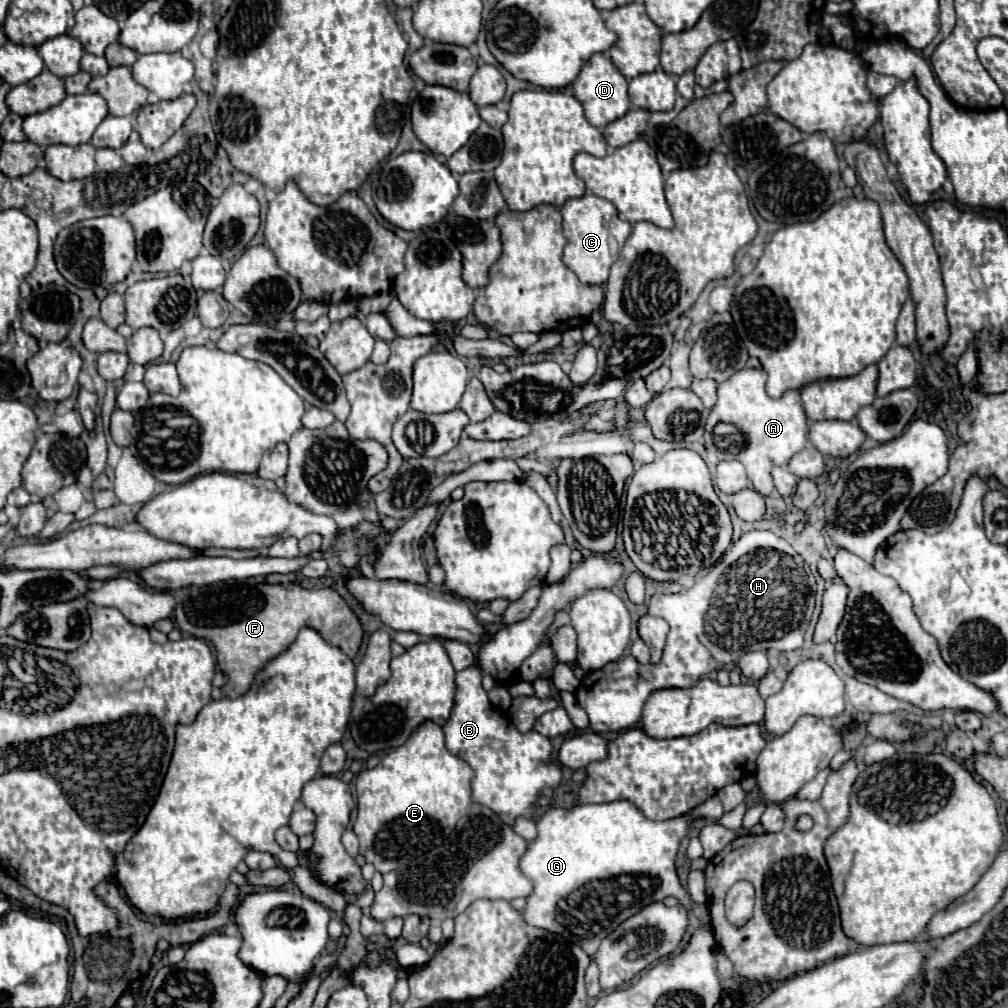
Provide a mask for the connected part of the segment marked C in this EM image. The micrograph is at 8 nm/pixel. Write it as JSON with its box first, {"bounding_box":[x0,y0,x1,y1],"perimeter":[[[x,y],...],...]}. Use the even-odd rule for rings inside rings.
{"bounding_box":[562,194,632,286],"perimeter":[[[584,194],[582,198],[568,200],[562,206],[562,218],[562,232],[568,240],[564,248],[564,264],[572,272],[576,272],[580,282],[604,286],[608,280],[610,266],[618,260],[622,246],[632,232],[632,226],[618,218],[614,204],[608,204],[608,200],[602,200],[594,194]]]}

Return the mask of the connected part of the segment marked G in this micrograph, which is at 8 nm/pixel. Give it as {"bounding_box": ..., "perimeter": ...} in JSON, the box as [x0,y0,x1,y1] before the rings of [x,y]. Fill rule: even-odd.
{"bounding_box":[520,796,724,958],"perimeter":[[[718,796],[670,820],[650,820],[630,800],[548,808],[536,822],[538,838],[528,844],[528,852],[520,860],[520,870],[534,882],[524,920],[572,940],[594,958],[600,942],[648,904],[676,896],[682,906],[690,908],[692,902],[680,886],[674,856],[690,824],[700,818],[710,820],[708,814],[712,820],[724,814]]]}

